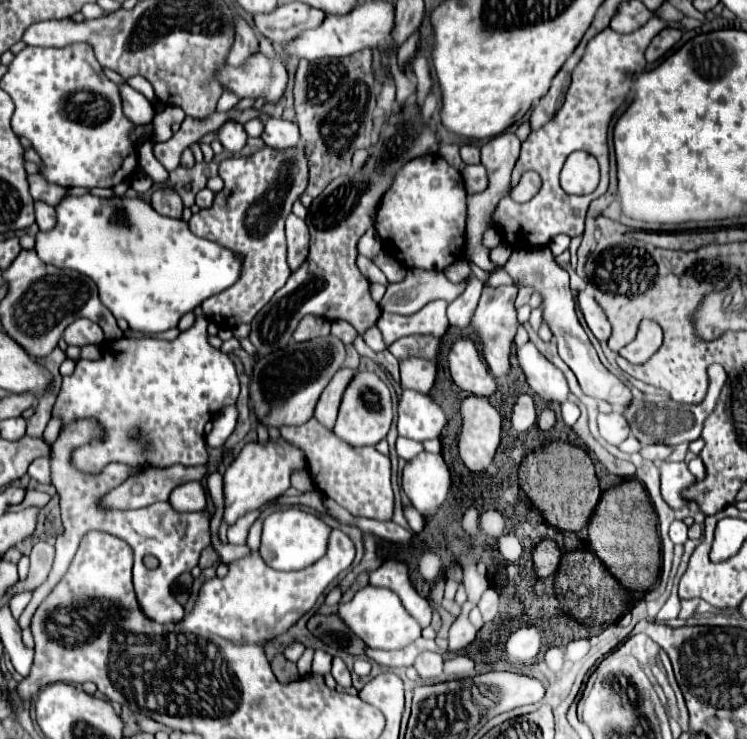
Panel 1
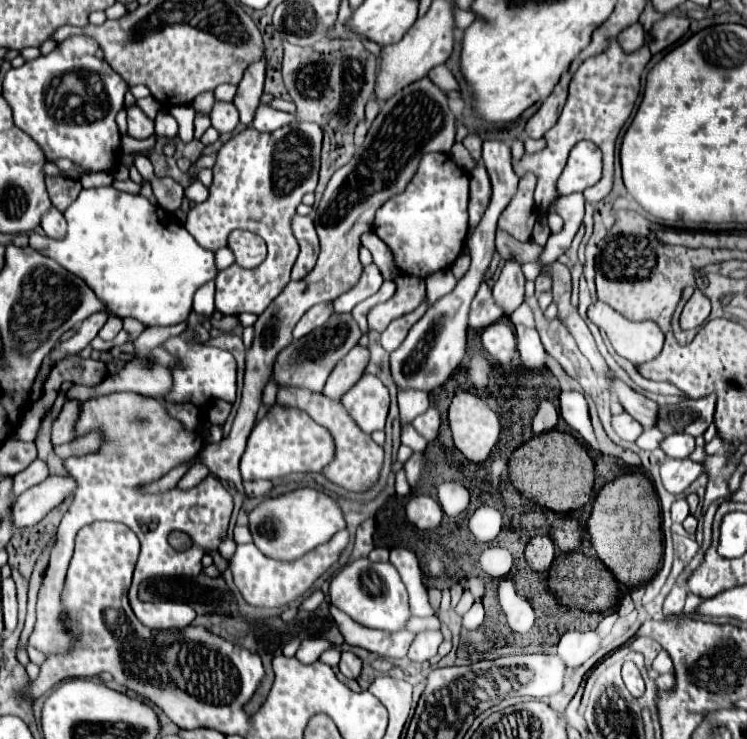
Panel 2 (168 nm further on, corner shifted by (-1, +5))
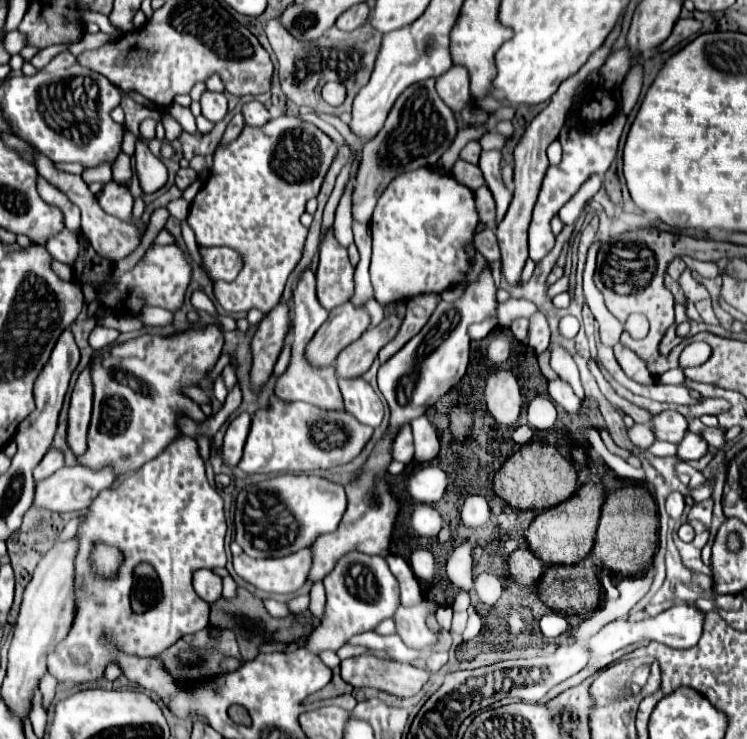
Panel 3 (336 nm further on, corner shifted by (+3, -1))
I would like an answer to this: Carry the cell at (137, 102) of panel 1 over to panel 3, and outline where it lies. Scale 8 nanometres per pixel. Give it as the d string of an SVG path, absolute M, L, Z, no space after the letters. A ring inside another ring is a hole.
M137 137L135 141L135 167L137 167L141 189L145 193L153 193L165 185L167 169L163 161L149 151L149 147L141 137Z

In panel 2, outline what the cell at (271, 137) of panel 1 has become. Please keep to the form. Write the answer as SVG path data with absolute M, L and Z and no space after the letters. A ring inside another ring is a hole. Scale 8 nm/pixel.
M261 103L261 105L257 107L257 113L255 113L255 119L253 119L251 125L253 125L255 129L259 129L259 131L271 133L271 131L275 131L275 129L279 129L279 127L283 127L283 125L293 123L293 121L295 121L295 117L293 117L291 113L277 111L277 109Z

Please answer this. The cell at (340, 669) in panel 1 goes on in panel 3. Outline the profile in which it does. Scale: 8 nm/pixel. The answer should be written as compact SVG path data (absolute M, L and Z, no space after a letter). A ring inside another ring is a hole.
M359 655L341 661L341 677L353 687L377 687L393 695L409 697L421 689L429 673L409 669L401 663L389 663L375 659L373 655ZM417 675L417 679L415 679Z

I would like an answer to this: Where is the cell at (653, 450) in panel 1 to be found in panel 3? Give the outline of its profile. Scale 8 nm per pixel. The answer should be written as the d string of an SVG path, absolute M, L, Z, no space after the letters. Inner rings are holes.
M687 433L683 441L677 445L677 457L681 457L683 461L701 459L705 451L707 451L707 443L699 435L693 435L693 433Z

